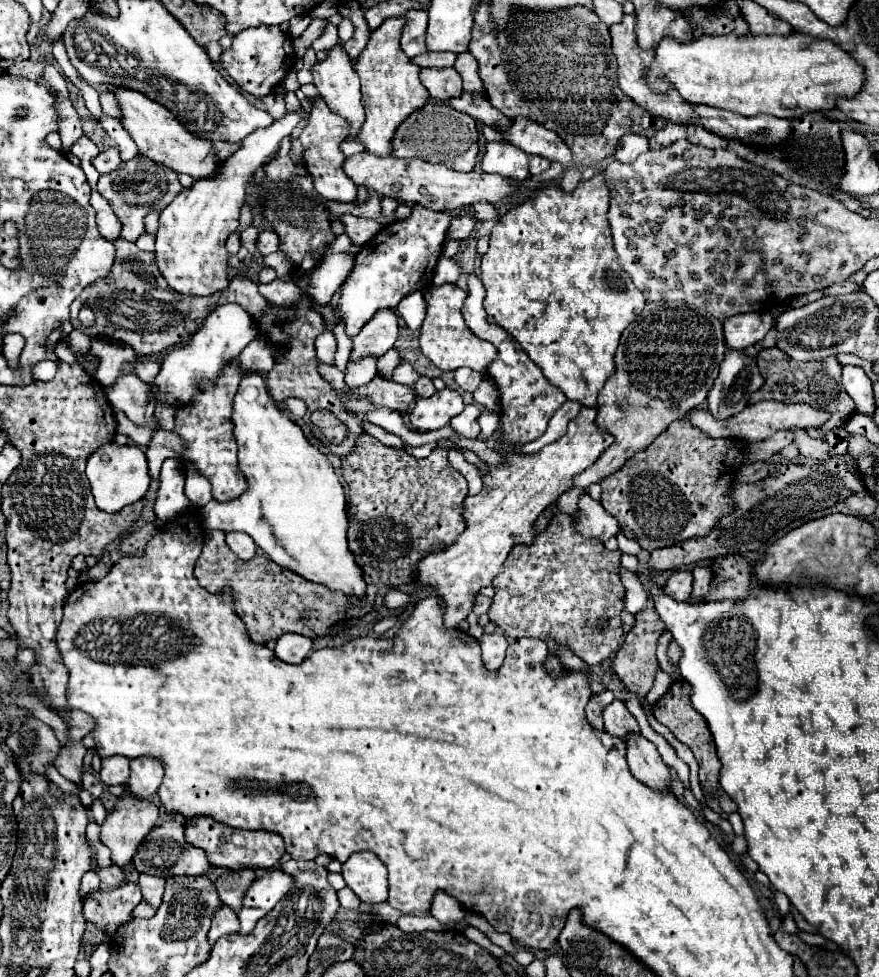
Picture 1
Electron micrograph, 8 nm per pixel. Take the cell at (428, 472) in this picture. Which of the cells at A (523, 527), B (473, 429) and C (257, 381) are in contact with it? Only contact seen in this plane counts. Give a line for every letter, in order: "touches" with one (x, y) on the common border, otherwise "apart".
A: touches (448, 545)
B: apart
C: touches (348, 539)

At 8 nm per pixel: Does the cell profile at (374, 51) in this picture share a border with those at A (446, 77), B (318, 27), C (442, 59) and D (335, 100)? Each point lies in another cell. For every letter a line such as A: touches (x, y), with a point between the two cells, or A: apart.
A: touches (423, 84)
B: apart
C: touches (415, 63)
D: touches (360, 97)

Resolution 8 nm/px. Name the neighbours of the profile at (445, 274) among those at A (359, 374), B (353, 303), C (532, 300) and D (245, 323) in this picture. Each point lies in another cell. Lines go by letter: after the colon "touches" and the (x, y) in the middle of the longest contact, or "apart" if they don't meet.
A: apart
B: touches (434, 269)
C: apart
D: apart

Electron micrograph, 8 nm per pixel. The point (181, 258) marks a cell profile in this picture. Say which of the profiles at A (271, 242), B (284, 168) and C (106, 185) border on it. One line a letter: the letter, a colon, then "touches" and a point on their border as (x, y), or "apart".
A: apart
B: touches (280, 142)
C: touches (174, 197)

